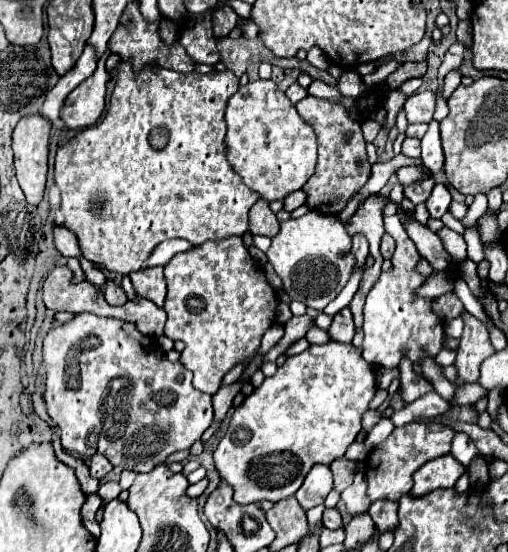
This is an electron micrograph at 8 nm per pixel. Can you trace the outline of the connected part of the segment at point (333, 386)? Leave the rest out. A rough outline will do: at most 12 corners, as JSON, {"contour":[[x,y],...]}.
{"contour":[[353,344],[287,358],[213,454],[233,500],[293,496],[377,384]]}

